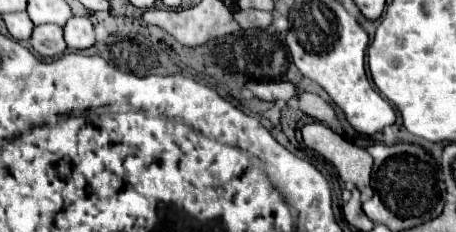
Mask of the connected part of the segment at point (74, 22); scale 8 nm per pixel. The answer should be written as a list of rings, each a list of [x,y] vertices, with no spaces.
[[[72,17],[64,25],[64,39],[72,49],[88,49],[96,43],[94,25],[88,17]]]

